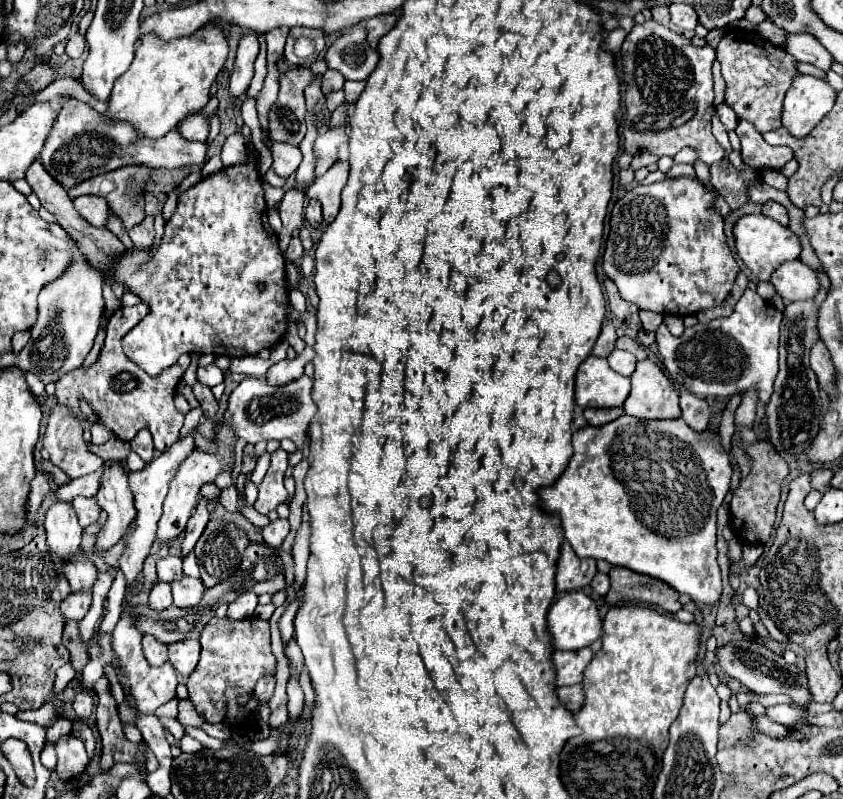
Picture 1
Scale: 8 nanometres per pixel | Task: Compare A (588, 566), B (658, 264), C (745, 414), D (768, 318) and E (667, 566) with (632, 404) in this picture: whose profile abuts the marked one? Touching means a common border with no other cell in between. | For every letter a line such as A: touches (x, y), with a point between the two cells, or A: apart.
A: apart
B: apart
C: apart
D: touches (666, 373)
E: touches (650, 419)

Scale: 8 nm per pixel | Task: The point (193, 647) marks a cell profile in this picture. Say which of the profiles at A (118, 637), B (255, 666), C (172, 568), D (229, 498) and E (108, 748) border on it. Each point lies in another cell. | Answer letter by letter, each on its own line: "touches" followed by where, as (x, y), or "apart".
A: touches (172, 666)
B: touches (198, 658)
C: apart
D: apart
E: apart

